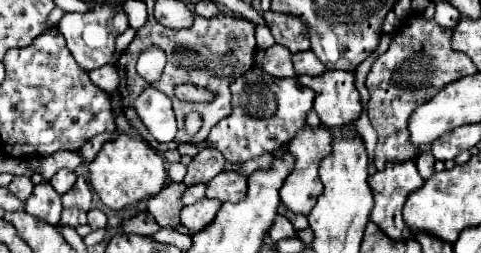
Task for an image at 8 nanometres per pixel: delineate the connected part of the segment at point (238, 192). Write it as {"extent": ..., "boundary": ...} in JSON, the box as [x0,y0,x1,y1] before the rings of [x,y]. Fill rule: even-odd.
{"extent":[207,170,247,202],"boundary":[[[223,170],[207,184],[207,198],[217,198],[221,202],[241,202],[245,194],[247,178],[235,170]]]}

